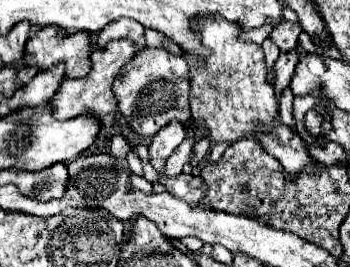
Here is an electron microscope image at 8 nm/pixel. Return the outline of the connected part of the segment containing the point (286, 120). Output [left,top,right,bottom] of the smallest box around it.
[279,88,296,131]

